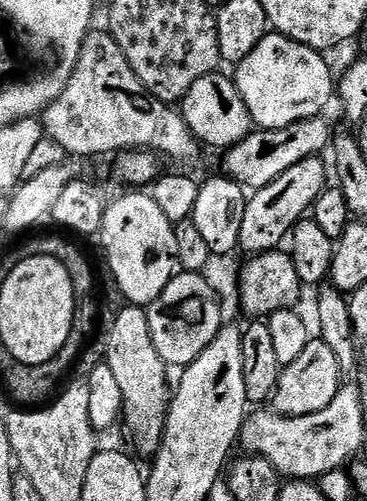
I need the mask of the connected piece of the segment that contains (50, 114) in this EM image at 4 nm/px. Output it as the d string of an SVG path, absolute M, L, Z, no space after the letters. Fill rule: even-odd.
M93 28L85 36L77 68L69 84L65 84L65 92L47 106L41 121L46 137L61 144L67 155L79 158L137 150L151 151L175 162L191 162L201 151L182 113L174 105L152 98L145 84L137 80L137 72L129 68L117 40L103 28Z

